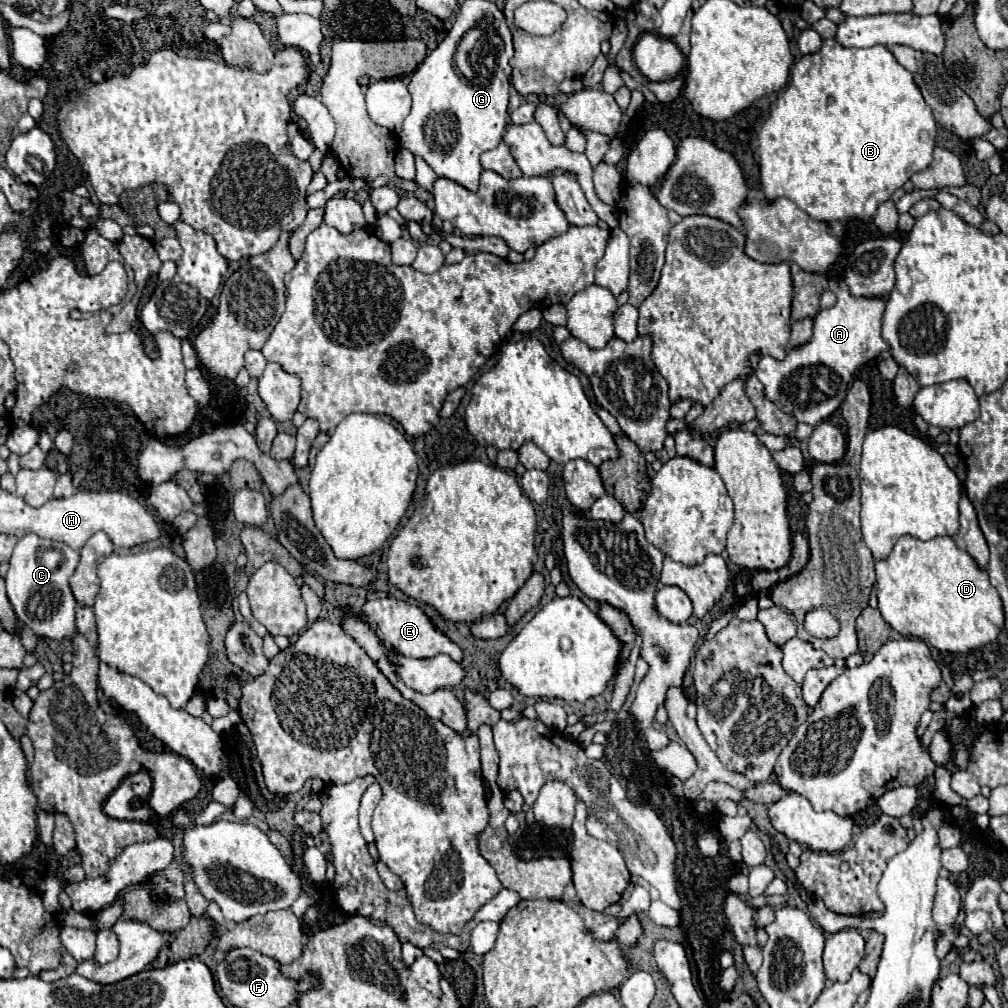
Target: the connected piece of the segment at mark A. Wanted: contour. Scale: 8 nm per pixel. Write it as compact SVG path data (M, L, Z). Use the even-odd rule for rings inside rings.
M842 278L830 279L829 289L836 294L836 304L832 308L820 310L814 316L812 338L806 344L788 348L784 360L776 360L772 356L762 356L760 364L756 368L756 376L764 384L764 396L770 402L774 402L780 410L784 410L786 414L792 414L796 418L796 422L806 422L810 426L816 426L818 422L826 420L840 406L840 402L846 396L846 388L848 388L848 382L852 380L852 374L862 364L876 358L880 352L888 350L888 344L880 336L880 324L882 324L882 312L884 312L886 298L854 298L848 294L846 282ZM814 364L822 364L840 376L840 380L842 380L840 392L828 400L818 402L818 404L814 402L812 406L798 406L796 400L784 400L782 398L782 380L786 376L790 376L796 368L814 366ZM804 408L812 408L812 410L804 410Z

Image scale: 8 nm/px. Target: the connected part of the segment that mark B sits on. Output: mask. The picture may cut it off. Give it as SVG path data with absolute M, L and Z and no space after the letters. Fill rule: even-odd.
M828 38L822 42L822 48L814 54L806 54L802 56L790 72L790 80L788 84L778 92L776 100L770 104L770 116L762 122L762 128L757 131L759 143L759 167L760 182L762 182L762 190L764 196L768 200L774 198L790 198L792 202L800 204L800 208L804 212L808 212L814 220L850 220L850 218L872 218L876 214L876 208L880 202L888 200L896 188L900 188L906 180L910 180L910 176L922 168L926 168L932 162L932 150L934 150L934 140L936 140L936 120L932 114L932 108L924 102L924 96L920 94L920 88L916 86L912 74L908 74L908 70L904 70L904 66L900 66L896 62L896 56L884 46L884 44L876 44L870 48L846 48L840 46L840 42L836 42L836 38Z

